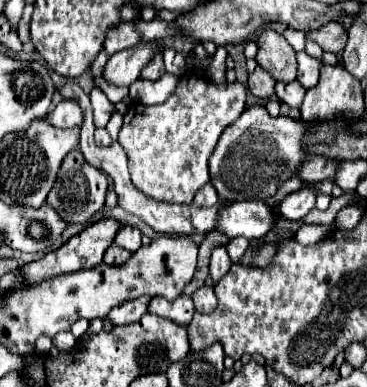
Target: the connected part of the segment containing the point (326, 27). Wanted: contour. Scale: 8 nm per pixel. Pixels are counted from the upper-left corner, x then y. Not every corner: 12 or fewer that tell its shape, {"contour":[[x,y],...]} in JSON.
{"contour":[[324,23],[306,31],[324,51],[342,53],[348,41],[338,23]]}

